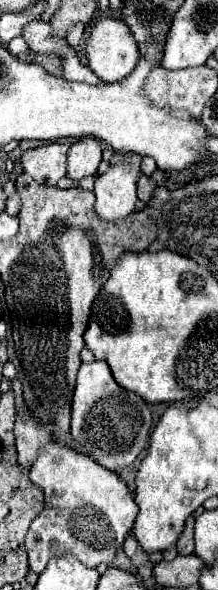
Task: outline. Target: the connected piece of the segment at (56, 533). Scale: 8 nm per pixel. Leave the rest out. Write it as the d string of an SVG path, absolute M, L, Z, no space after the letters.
M50 442L30 468L30 480L44 490L44 508L32 520L26 534L26 552L30 570L40 574L56 548L74 554L82 564L96 568L102 562L112 562L116 550L122 548L124 538L134 526L138 506L126 482L90 456L80 454L68 446Z

